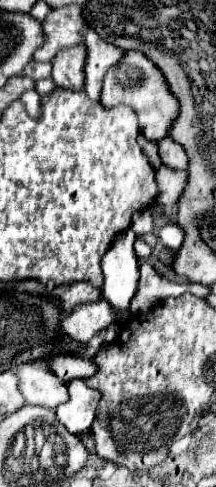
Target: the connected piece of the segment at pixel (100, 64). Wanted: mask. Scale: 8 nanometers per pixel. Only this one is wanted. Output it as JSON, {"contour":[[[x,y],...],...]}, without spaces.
{"contour":[[[87,29],[85,33],[85,45],[87,45],[87,67],[85,67],[85,93],[91,101],[99,103],[101,99],[101,85],[105,79],[107,69],[121,63],[123,51],[109,41],[101,39],[93,29]]]}

